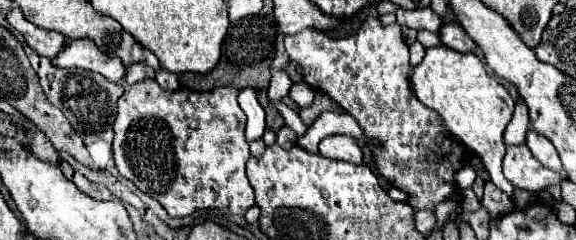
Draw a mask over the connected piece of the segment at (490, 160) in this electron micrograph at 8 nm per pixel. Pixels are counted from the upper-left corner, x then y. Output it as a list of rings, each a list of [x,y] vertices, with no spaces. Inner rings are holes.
[[[446,45],[426,49],[422,63],[414,69],[412,83],[416,97],[442,117],[452,135],[480,155],[492,183],[512,197],[514,187],[502,173],[502,157],[506,151],[504,131],[514,113],[514,99],[510,97],[508,89],[488,75],[484,63],[474,53],[458,53]]]

